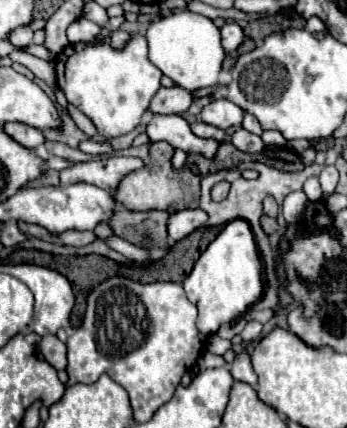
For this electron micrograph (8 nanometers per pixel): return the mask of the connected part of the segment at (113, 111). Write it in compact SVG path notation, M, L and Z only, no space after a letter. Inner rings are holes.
M130 33L130 41L122 49L114 49L110 43L70 43L62 53L56 55L54 59L56 65L56 81L58 87L64 91L68 103L78 107L82 113L86 113L98 133L102 133L106 139L126 135L130 133L142 119L142 115L148 111L148 103L154 97L154 93L160 89L160 79L162 71L150 63L148 59L148 41L144 35Z

